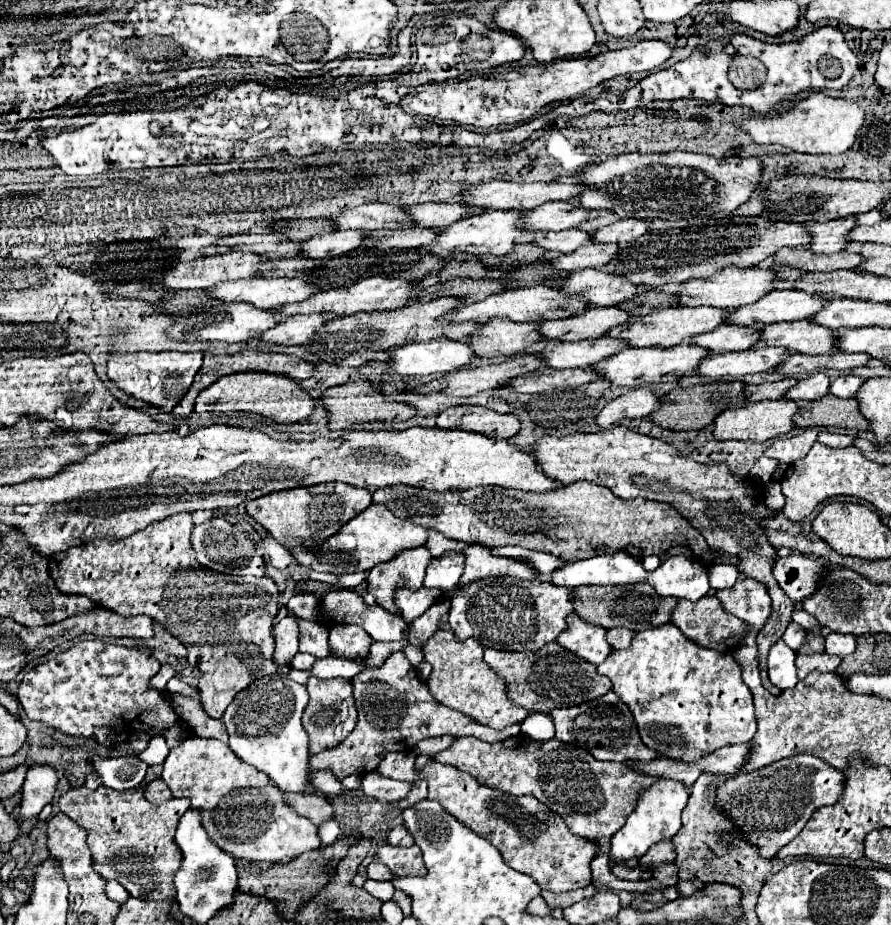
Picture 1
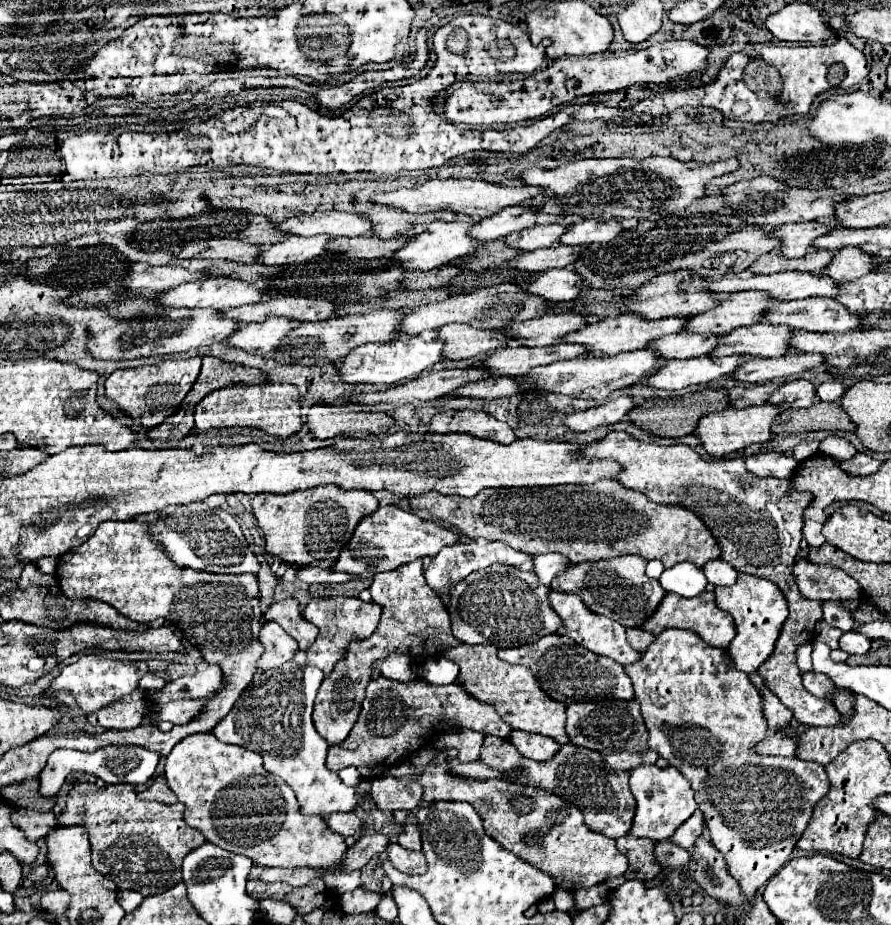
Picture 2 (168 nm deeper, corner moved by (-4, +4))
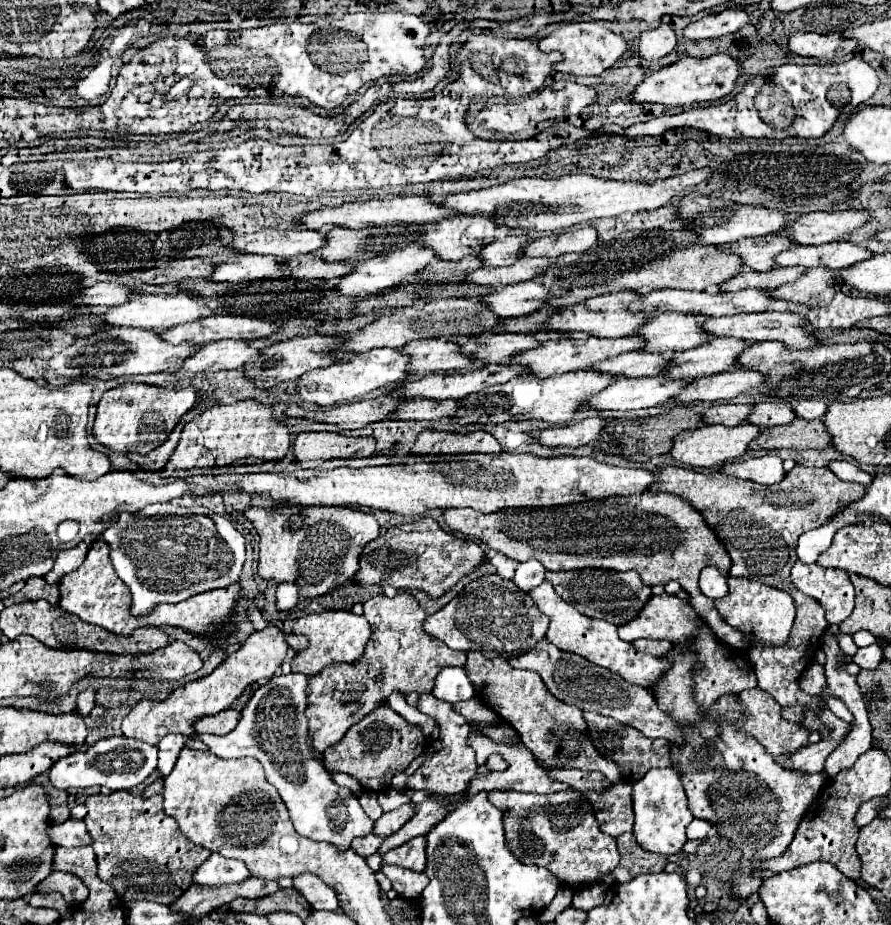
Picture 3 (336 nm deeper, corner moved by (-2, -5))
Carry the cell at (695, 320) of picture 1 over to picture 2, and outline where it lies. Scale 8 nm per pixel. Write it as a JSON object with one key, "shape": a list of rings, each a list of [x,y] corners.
{"shape":[[[608,316],[598,322],[590,322],[582,326],[578,332],[570,332],[562,338],[562,342],[568,344],[580,344],[586,350],[586,356],[602,358],[602,356],[616,356],[620,352],[630,352],[630,350],[642,350],[654,336],[664,336],[664,334],[676,334],[682,332],[686,324],[686,318],[670,318],[670,320],[638,320],[636,316]]]}

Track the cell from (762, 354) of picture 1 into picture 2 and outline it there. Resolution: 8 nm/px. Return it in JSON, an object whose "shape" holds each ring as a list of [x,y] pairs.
{"shape":[[[726,356],[726,358],[690,358],[690,360],[664,360],[660,368],[646,376],[646,386],[660,390],[682,390],[692,384],[712,382],[724,374],[734,372],[742,364],[744,356]]]}

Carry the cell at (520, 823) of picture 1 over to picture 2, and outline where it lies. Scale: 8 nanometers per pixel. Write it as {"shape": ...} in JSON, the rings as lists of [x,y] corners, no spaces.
{"shape":[[[410,762],[396,764],[390,774],[404,782],[420,782],[424,786],[424,800],[458,800],[470,802],[478,808],[480,816],[484,818],[486,832],[498,840],[508,852],[514,852],[522,860],[536,864],[540,870],[546,870],[558,888],[568,892],[576,892],[580,888],[592,888],[612,876],[622,876],[628,868],[628,858],[618,852],[616,840],[608,838],[600,832],[592,832],[584,824],[582,812],[562,800],[560,796],[520,784],[510,782],[506,778],[494,780],[450,780],[446,776],[446,762],[426,768],[426,772],[416,774],[416,768]]]}

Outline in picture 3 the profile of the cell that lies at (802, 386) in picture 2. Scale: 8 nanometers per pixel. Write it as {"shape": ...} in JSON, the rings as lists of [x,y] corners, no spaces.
{"shape":[[[776,401],[776,403],[758,403],[746,421],[758,427],[772,427],[772,425],[788,425],[794,419],[796,413],[792,413],[792,405]]]}

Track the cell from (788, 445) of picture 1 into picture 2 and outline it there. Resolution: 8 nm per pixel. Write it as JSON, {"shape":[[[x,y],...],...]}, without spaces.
{"shape":[[[802,442],[794,448],[794,458],[796,460],[806,460],[818,452],[818,442]]]}

